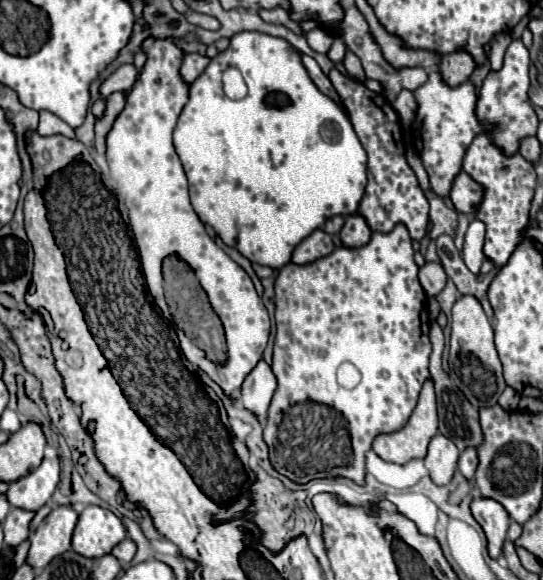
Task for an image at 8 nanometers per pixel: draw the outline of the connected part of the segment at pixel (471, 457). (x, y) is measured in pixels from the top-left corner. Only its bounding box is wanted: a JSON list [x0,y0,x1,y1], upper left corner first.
[457,447,479,479]

